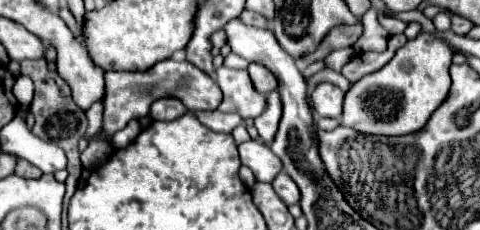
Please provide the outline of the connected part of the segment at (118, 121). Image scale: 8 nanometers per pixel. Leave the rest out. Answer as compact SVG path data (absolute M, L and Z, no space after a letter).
M172 58L154 64L146 72L106 72L106 92L104 92L104 132L110 138L114 132L122 130L132 118L148 116L150 106L160 98L178 98L188 110L218 110L222 102L222 92L218 84L200 68L190 62L176 62Z

